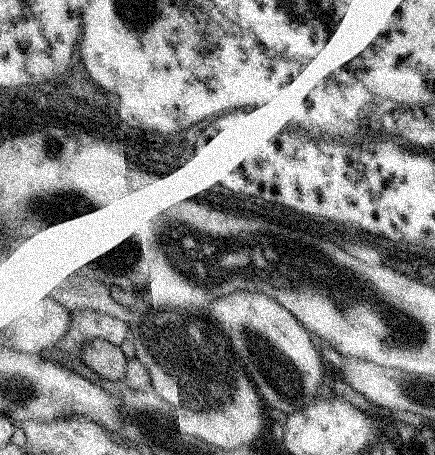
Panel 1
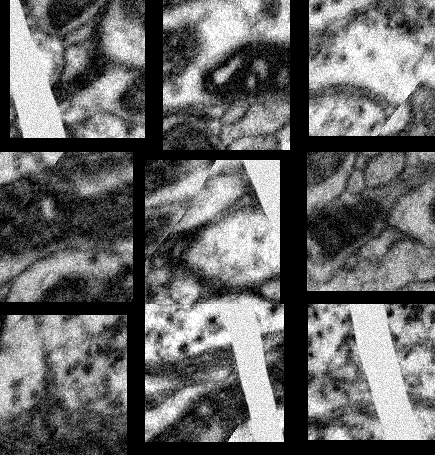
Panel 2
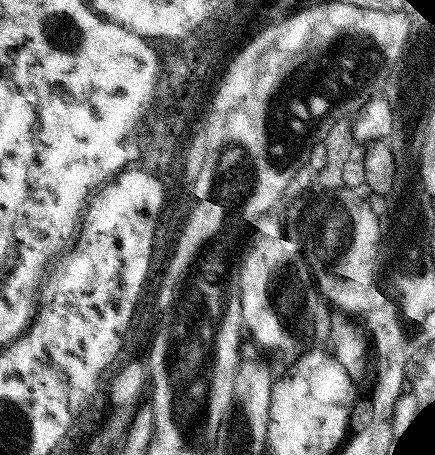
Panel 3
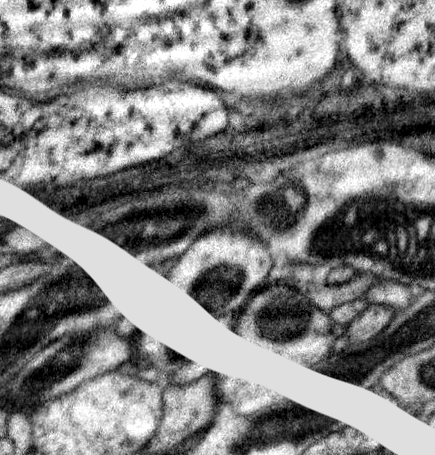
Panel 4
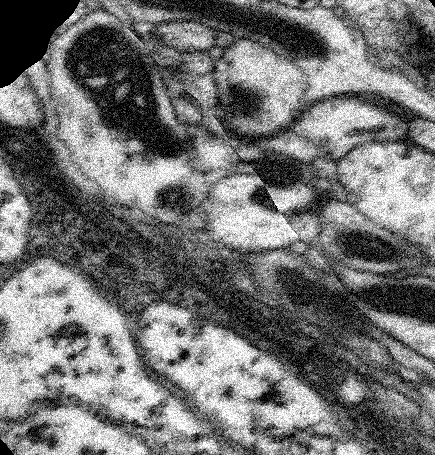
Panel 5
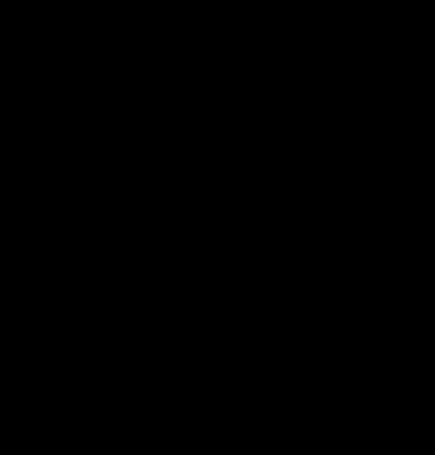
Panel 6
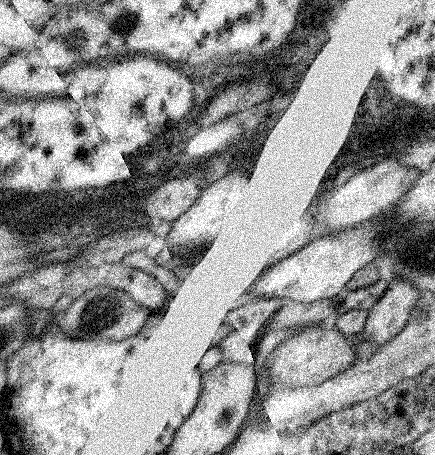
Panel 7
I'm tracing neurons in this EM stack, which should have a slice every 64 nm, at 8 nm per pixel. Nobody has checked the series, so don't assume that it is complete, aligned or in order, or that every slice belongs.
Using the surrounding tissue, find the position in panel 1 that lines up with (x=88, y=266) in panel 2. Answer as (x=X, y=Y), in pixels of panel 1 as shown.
(x=228, y=306)

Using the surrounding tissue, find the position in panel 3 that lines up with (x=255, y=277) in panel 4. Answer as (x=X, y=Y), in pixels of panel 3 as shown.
(x=276, y=229)

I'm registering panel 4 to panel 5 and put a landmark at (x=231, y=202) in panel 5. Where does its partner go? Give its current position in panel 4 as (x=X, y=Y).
(x=250, y=244)

